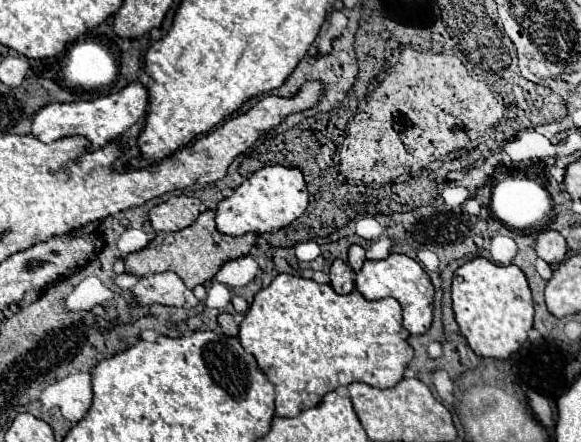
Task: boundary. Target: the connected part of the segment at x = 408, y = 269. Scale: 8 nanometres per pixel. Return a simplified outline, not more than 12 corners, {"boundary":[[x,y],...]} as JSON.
{"boundary":[[406,254],[366,260],[356,290],[368,300],[396,298],[402,326],[432,324],[434,286]]}

